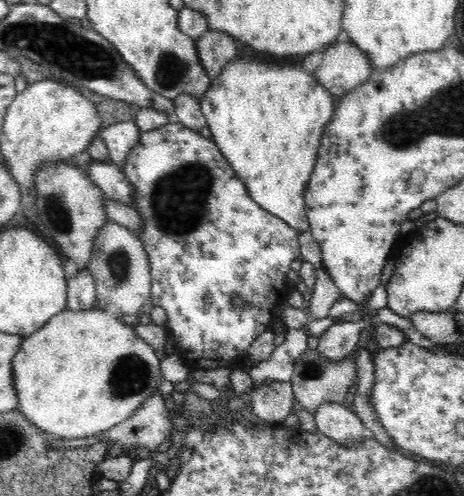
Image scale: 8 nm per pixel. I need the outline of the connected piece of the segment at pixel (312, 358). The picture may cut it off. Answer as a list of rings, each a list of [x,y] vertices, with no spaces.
[[[308,348],[308,350],[302,352],[302,356],[296,362],[293,378],[290,380],[293,386],[295,402],[299,402],[299,405],[303,406],[304,410],[313,415],[320,404],[326,404],[326,402],[342,403],[349,387],[358,378],[358,366],[353,355],[344,358],[345,360],[341,362],[332,363],[327,358],[320,356],[317,349]]]

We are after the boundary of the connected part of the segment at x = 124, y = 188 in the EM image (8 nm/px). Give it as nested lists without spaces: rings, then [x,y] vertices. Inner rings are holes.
[[[92,159],[85,172],[100,188],[104,197],[133,207],[135,205],[133,204],[134,187],[120,167],[121,165],[116,165],[111,160],[96,161],[96,159]]]

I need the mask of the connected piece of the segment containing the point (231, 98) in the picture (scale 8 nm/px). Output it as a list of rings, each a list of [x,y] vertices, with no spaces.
[[[253,56],[242,60],[239,57],[224,66],[200,98],[201,111],[206,117],[213,141],[234,169],[236,176],[246,185],[252,200],[299,233],[310,230],[304,192],[316,166],[324,128],[332,120],[335,110],[332,97],[331,92],[317,81],[314,73],[306,73],[302,66],[298,68],[288,61],[284,63]]]

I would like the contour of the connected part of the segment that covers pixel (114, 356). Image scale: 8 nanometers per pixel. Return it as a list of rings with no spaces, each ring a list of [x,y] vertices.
[[[96,306],[79,312],[65,309],[54,316],[43,328],[23,338],[20,350],[13,359],[17,408],[51,441],[58,444],[90,440],[128,420],[158,391],[163,377],[161,360],[156,357],[156,351],[139,338],[135,327],[112,318],[104,309]]]

